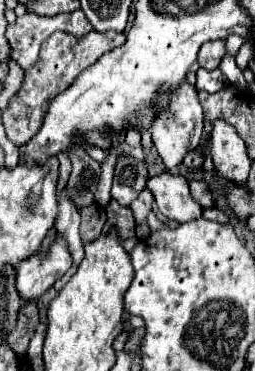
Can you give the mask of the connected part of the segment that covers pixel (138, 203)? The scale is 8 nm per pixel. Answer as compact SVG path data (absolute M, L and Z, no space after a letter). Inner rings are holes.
M145 188L145 190L131 202L131 210L133 210L133 214L135 214L137 224L141 224L143 220L147 220L147 214L151 212L151 208L153 208L153 194L151 194L151 190Z

